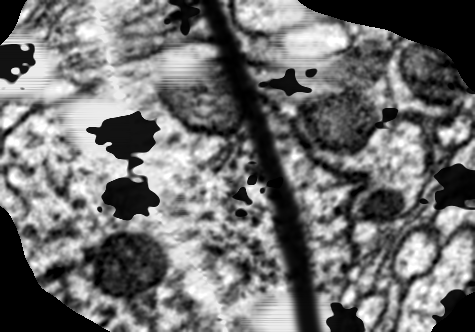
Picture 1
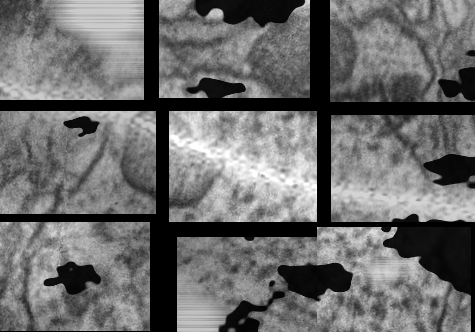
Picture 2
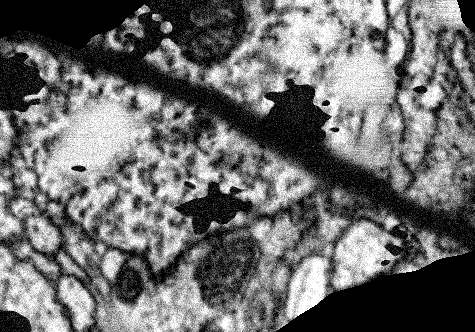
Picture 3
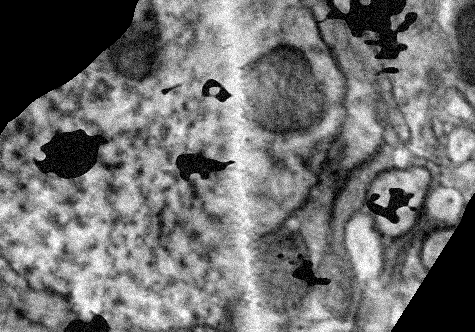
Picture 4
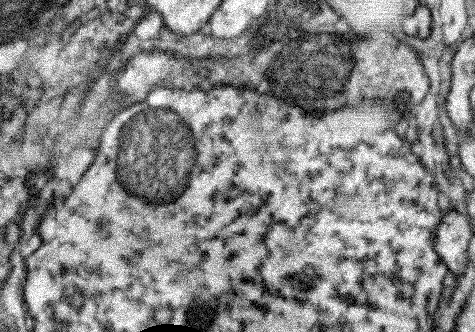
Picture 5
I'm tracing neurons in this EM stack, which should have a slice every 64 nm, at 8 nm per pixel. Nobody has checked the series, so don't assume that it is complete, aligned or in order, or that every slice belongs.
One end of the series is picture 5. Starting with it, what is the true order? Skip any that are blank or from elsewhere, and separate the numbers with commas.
5, 2, 4, 1, 3

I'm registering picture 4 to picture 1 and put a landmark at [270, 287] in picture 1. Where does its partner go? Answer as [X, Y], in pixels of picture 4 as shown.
[99, 191]

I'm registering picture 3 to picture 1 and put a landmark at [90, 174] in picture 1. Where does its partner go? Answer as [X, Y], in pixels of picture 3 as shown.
[305, 29]

